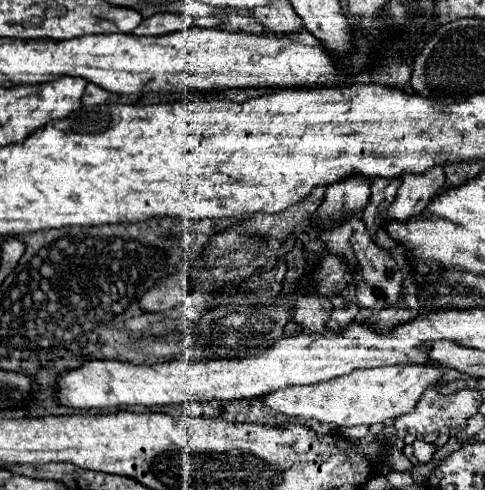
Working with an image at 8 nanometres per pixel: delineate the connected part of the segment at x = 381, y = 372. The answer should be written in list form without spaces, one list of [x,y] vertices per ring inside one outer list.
[[[404,364],[398,366],[378,366],[350,372],[348,376],[338,376],[328,382],[310,386],[290,386],[272,394],[262,396],[262,404],[274,412],[280,412],[296,420],[318,420],[322,424],[336,426],[358,426],[358,424],[380,424],[394,420],[400,414],[410,412],[420,400],[422,392],[430,384],[438,384],[442,370],[430,364]]]

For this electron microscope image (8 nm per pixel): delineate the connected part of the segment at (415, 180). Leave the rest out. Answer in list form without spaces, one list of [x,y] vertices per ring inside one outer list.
[[[428,168],[424,176],[402,176],[402,186],[398,188],[398,196],[386,216],[400,222],[420,216],[430,198],[442,190],[444,180],[444,168]]]

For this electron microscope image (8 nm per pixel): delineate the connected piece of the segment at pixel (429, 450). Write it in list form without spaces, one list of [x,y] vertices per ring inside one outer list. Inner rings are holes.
[[[416,440],[412,444],[414,448],[414,456],[416,460],[422,464],[422,462],[430,462],[432,460],[432,454],[434,454],[434,444],[426,444],[424,440]]]

